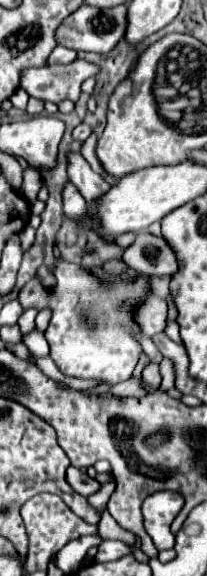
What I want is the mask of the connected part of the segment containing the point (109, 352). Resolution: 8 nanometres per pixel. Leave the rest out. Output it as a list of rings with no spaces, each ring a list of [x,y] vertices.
[[[58,260],[56,280],[56,288],[46,290],[38,278],[32,278],[20,290],[18,302],[24,310],[52,310],[46,340],[50,344],[50,358],[56,362],[60,372],[76,378],[106,380],[110,384],[130,378],[142,354],[140,344],[132,336],[132,332],[138,330],[132,320],[132,308],[142,296],[148,294],[144,276],[140,276],[140,282],[132,282],[132,286],[96,286],[96,282],[84,274],[84,266]]]

